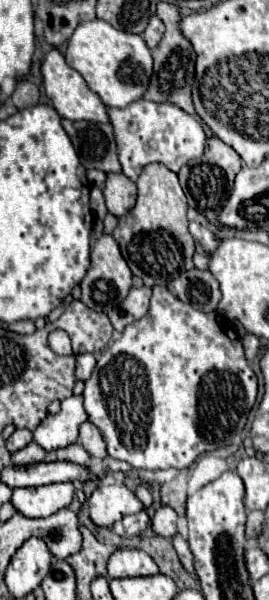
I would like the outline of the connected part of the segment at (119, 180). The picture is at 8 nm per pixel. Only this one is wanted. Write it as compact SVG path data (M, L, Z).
M110 172L104 186L104 200L106 200L108 214L114 214L116 218L120 218L136 202L136 184L128 180L124 174Z

